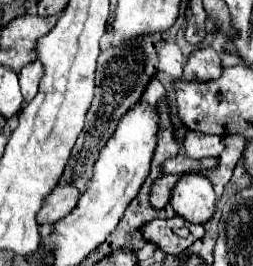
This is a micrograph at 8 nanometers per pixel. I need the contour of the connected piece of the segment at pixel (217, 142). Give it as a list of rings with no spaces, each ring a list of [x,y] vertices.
[[[189,131],[185,135],[185,153],[191,159],[205,159],[205,157],[219,157],[225,149],[225,141],[221,135],[207,135],[199,131]]]

